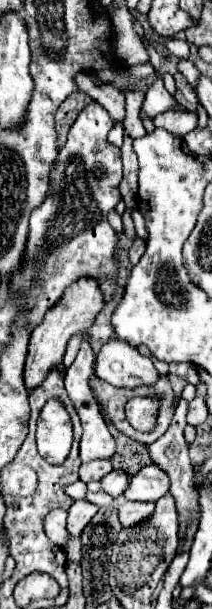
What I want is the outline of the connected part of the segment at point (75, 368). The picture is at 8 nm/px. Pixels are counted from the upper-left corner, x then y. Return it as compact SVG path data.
M84 334L84 340L80 344L80 350L78 350L78 356L76 360L72 362L72 366L66 370L66 378L64 378L64 386L66 386L66 392L76 408L76 414L80 416L80 422L82 422L82 440L80 440L80 460L82 462L90 462L90 460L96 460L96 458L112 458L114 450L116 450L116 442L108 430L108 424L104 422L102 414L100 414L100 406L98 402L94 400L92 396L92 390L88 386L88 380L90 380L90 364L94 362L94 350L88 342L88 336Z

